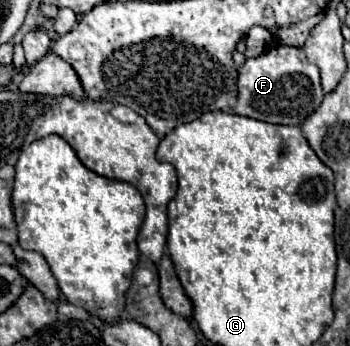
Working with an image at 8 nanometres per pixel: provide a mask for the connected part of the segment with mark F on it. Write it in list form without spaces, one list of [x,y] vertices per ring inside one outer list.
[[[271,46],[265,54],[249,58],[245,66],[239,68],[237,98],[237,106],[233,108],[235,114],[271,124],[301,126],[307,116],[311,116],[319,108],[323,100],[319,70],[317,66],[307,62],[301,48]]]

